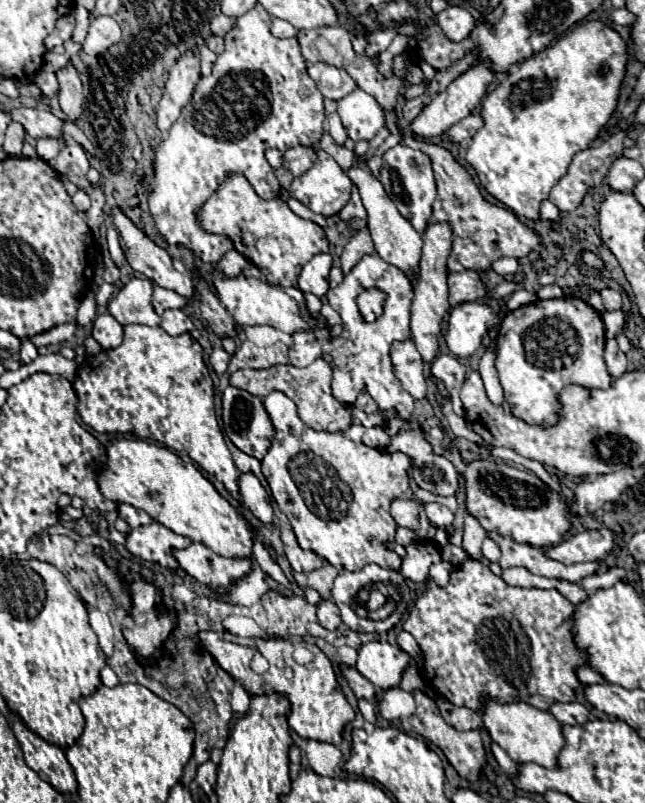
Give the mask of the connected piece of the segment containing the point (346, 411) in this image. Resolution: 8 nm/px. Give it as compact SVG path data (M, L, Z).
M317 359L309 367L297 369L293 365L275 365L269 369L239 369L231 373L229 383L233 387L239 387L251 395L265 397L271 391L281 391L285 393L299 409L299 417L303 419L305 425L309 425L315 431L347 431L351 425L351 411L353 407L339 403L331 395L331 367L323 361Z

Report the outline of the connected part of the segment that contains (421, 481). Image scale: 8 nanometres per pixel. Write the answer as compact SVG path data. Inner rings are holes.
M419 425L397 433L387 445L387 453L403 451L411 459L411 477L421 489L435 495L455 495L459 473L449 459L437 455Z

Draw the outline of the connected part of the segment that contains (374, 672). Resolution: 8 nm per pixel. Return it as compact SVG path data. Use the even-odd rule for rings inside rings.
M369 641L363 643L357 653L357 671L377 689L395 687L409 667L409 655L391 643Z

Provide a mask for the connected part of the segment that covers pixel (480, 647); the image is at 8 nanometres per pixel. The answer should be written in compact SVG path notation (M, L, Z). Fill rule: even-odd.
M469 559L451 571L447 587L437 587L429 581L427 591L417 599L403 629L417 639L423 651L425 677L451 703L475 711L485 699L495 699L499 703L525 701L547 711L557 701L573 701L577 687L581 687L575 669L585 663L585 655L581 655L573 645L573 609L575 607L557 589L511 587L501 577L493 575L489 567Z

